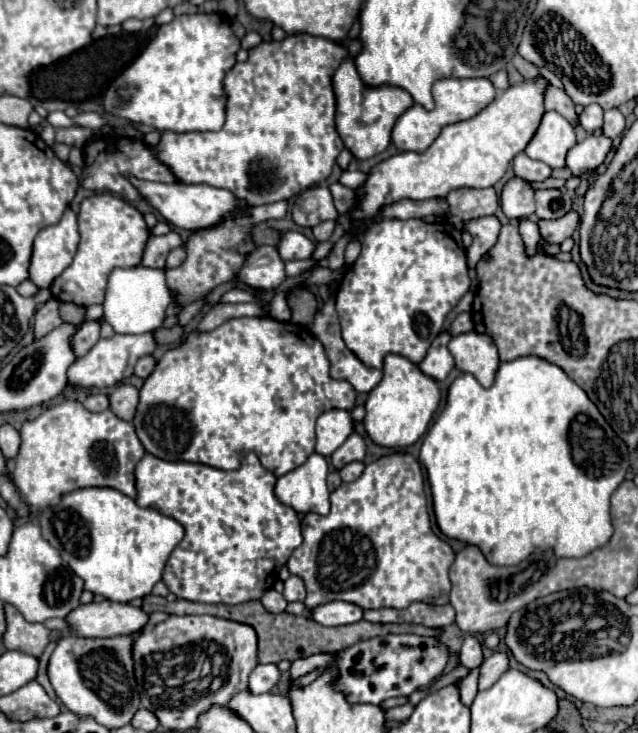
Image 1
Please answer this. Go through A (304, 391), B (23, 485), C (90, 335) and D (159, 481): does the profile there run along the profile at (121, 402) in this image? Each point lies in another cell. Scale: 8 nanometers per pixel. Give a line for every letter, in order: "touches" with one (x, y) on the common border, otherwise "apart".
A: touches (137, 405)
B: touches (118, 415)
C: apart
D: apart

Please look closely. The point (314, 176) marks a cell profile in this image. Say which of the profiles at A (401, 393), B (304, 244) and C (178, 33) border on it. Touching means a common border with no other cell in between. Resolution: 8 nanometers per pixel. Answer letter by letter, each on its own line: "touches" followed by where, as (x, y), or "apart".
A: apart
B: apart
C: touches (225, 111)

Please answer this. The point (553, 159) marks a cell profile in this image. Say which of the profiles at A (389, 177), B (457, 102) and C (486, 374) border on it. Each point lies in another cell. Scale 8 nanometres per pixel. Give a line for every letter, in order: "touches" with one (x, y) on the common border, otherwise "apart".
A: touches (535, 132)
B: apart
C: apart

